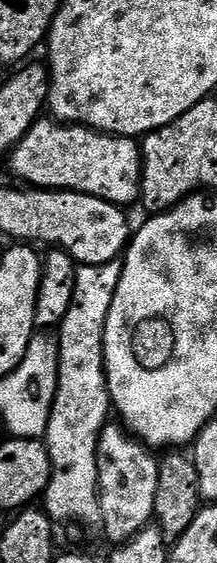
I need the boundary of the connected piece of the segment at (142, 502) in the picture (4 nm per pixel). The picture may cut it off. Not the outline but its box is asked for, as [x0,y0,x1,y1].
[98,424,158,544]

